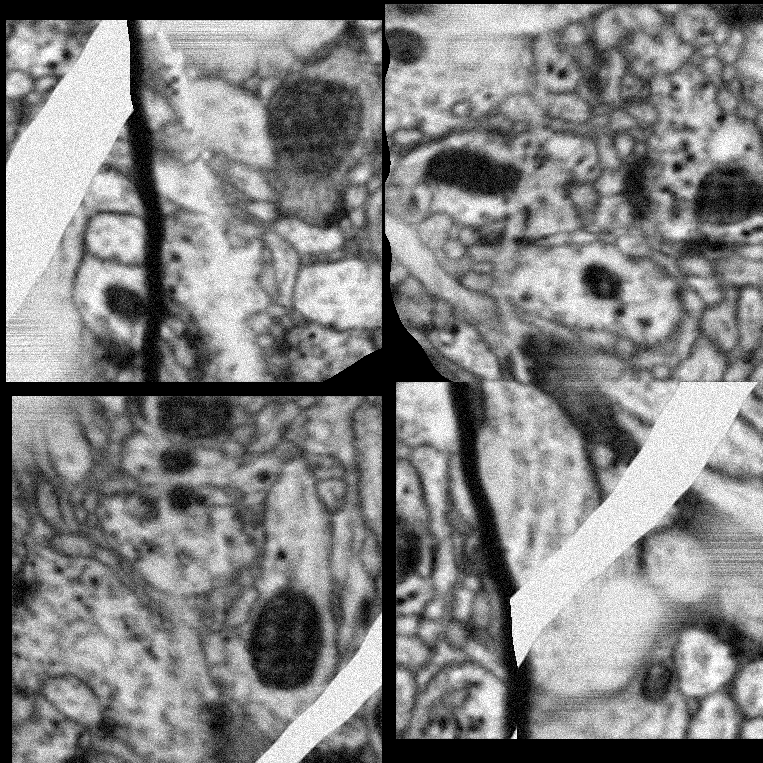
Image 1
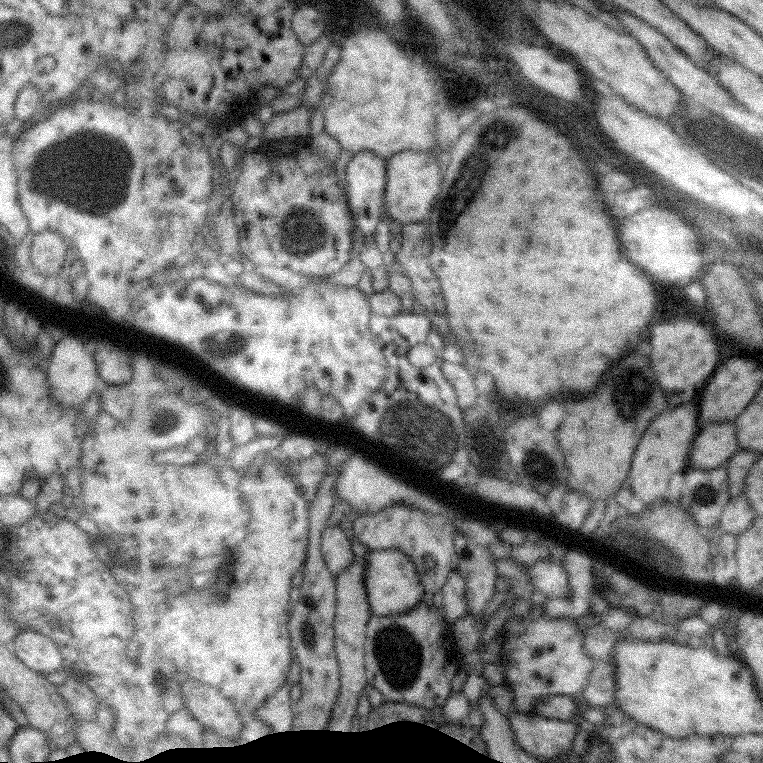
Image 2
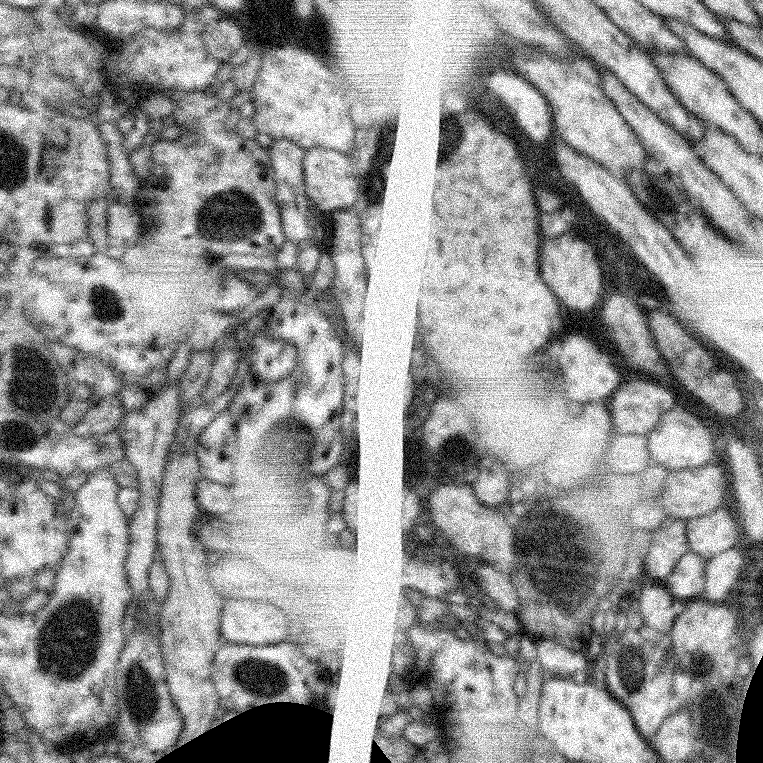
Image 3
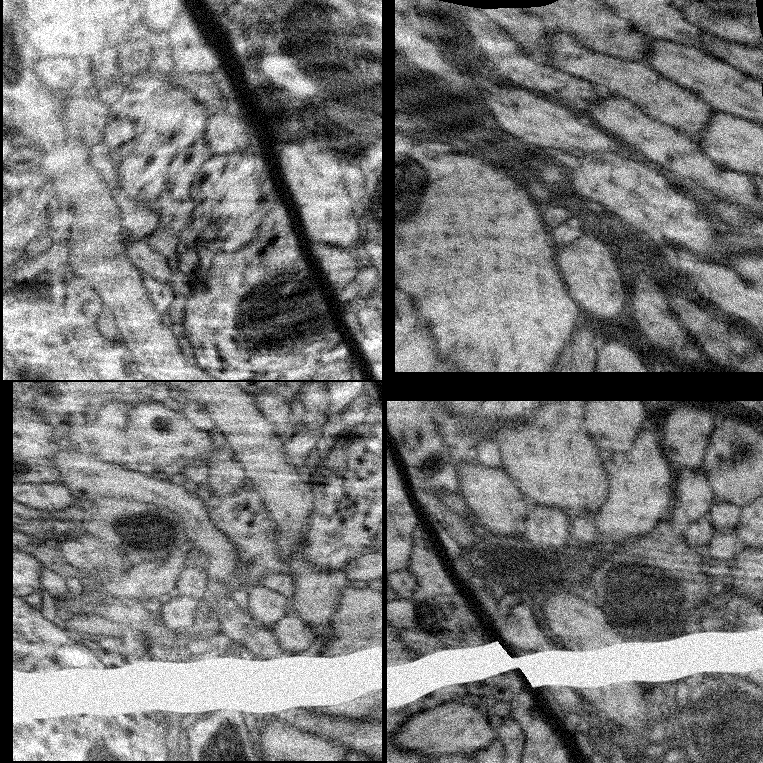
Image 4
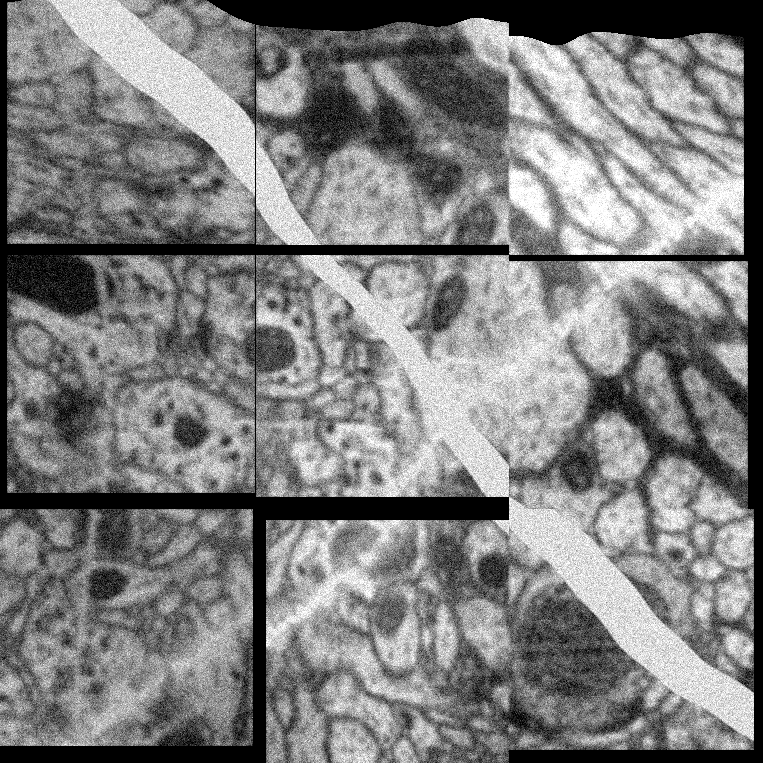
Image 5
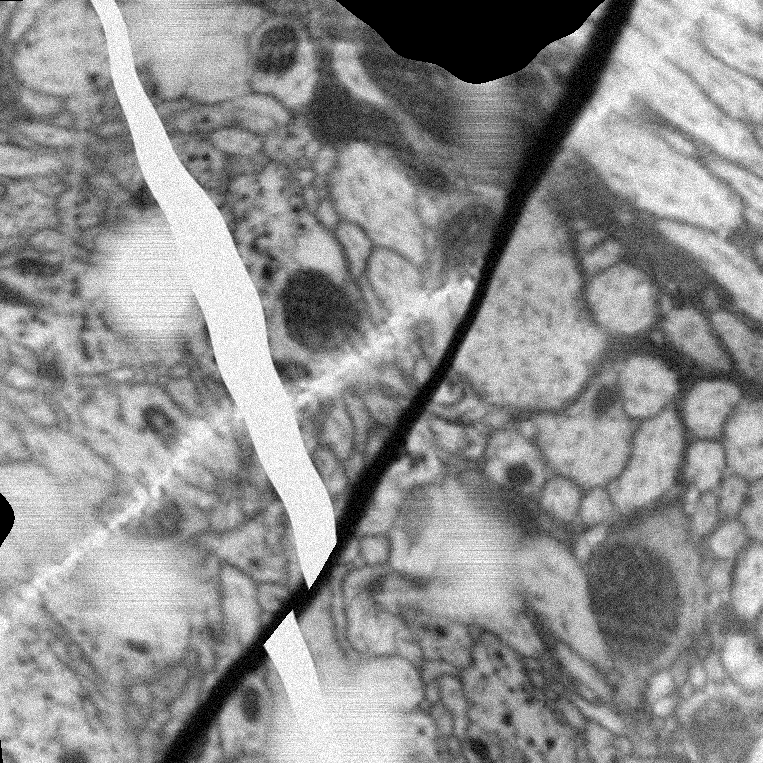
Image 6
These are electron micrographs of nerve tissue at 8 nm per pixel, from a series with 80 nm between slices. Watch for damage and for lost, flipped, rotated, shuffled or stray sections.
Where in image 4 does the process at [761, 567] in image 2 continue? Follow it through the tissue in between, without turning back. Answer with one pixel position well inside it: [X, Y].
[754, 574]

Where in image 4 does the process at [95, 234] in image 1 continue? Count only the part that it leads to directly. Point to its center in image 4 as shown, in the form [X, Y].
[447, 728]

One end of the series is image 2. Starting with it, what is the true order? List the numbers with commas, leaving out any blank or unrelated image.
2, 5, 3, 1, 6, 4

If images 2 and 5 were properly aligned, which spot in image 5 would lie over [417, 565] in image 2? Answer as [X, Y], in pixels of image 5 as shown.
[363, 731]

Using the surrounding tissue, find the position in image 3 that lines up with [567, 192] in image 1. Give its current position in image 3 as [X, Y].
[75, 195]

